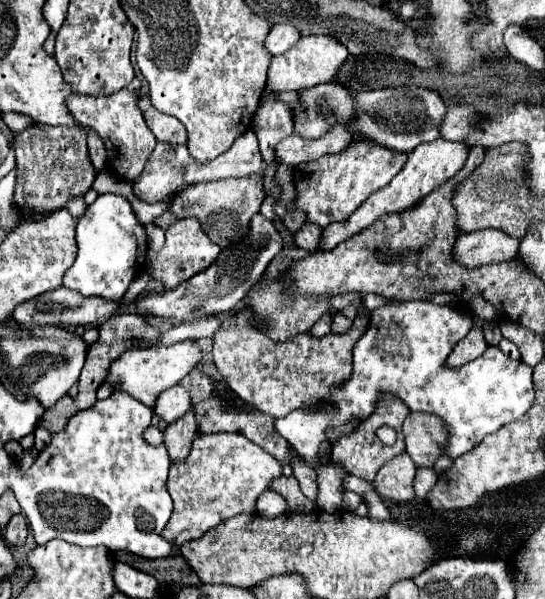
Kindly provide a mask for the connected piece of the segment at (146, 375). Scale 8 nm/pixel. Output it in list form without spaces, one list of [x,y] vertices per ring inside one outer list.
[[[184,339],[180,343],[174,345],[154,345],[148,349],[130,349],[126,353],[122,353],[110,367],[106,381],[114,383],[120,391],[130,393],[132,397],[136,397],[138,401],[142,401],[144,405],[152,407],[156,397],[174,387],[176,383],[180,383],[202,359],[202,351],[196,339]]]

